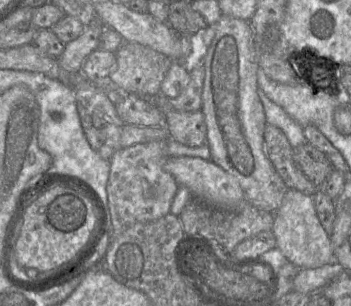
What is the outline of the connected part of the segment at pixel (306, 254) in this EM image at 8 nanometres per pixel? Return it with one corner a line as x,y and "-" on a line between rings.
288,190
281,207
274,213
272,233
276,247
289,263
299,269
315,269
335,262
335,250
330,236
318,218
313,197
296,190

